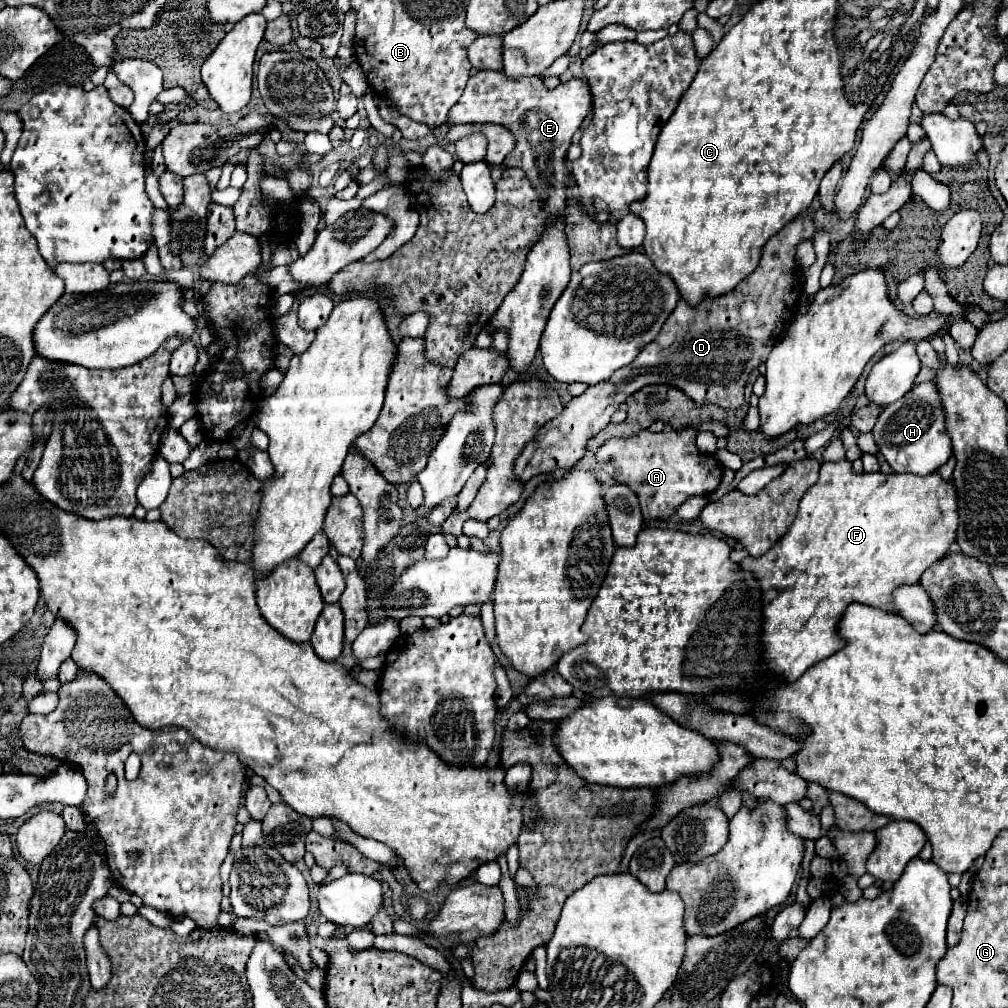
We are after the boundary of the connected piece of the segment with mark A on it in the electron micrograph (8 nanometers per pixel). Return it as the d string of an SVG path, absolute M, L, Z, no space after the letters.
M689 426L683 430L663 430L659 434L641 430L629 438L611 438L599 448L597 466L613 476L615 482L629 486L643 510L645 524L665 520L673 516L679 506L691 496L707 496L717 490L723 478L723 466L713 454L703 454L695 446L697 428Z

